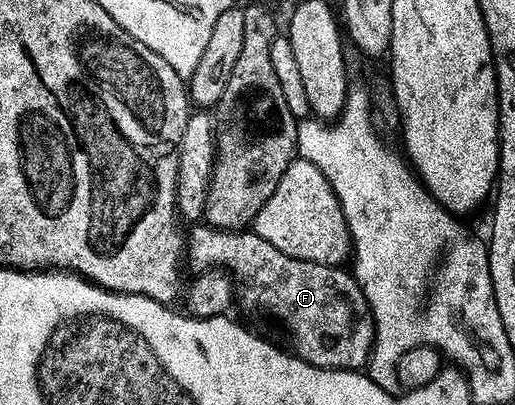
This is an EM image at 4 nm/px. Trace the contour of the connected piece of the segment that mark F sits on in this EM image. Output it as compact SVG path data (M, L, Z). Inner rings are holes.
M207 223L197 224L193 229L196 230L189 232L186 237L187 260L192 260L197 271L227 270L235 284L235 300L239 307L241 305L252 313L261 309L262 312L273 313L278 320L284 321L293 343L296 344L295 356L319 369L341 369L347 373L367 370L372 359L372 349L376 345L376 320L364 288L353 274L351 277L347 273L347 268L320 266L318 263L300 262L290 258L266 239L260 238L255 231L226 233Z

